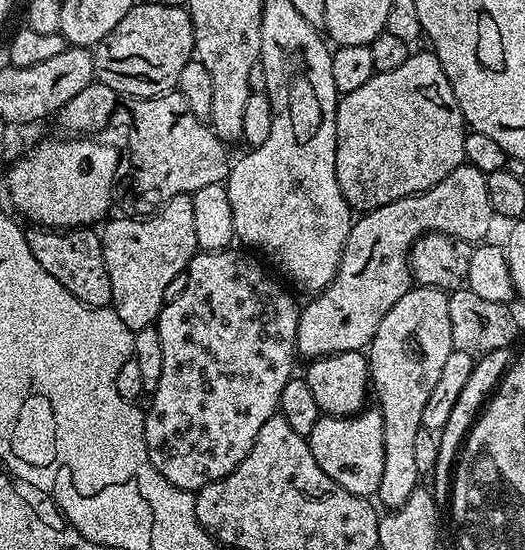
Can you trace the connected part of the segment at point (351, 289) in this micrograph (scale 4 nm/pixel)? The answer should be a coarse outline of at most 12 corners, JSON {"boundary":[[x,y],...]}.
{"boundary":[[483,171],[351,222],[338,276],[299,310],[297,354],[369,348],[411,289],[410,248],[485,240]]}

